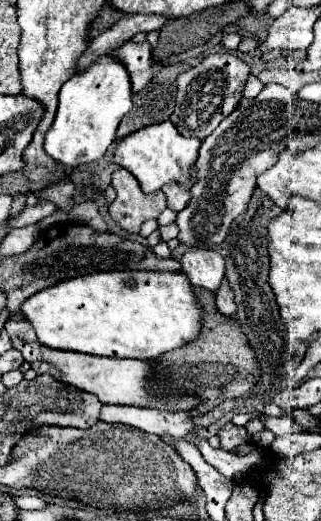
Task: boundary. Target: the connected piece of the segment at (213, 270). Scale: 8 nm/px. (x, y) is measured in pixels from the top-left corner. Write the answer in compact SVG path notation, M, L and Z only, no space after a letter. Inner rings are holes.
M193 248L183 254L181 272L189 278L193 286L205 288L209 292L217 292L225 276L225 260L215 250Z

